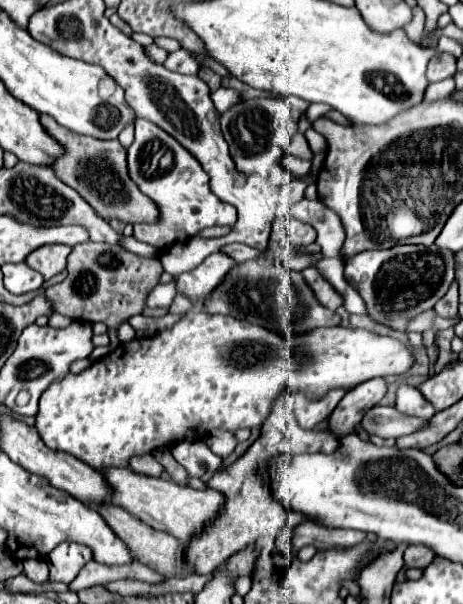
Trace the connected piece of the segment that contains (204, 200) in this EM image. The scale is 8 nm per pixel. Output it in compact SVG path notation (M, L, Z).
M136 119L136 137L128 147L128 169L132 181L156 201L160 207L160 219L152 225L134 225L134 237L138 241L150 243L160 251L172 247L172 243L194 237L206 227L214 225L234 225L238 215L230 203L220 201L208 187L208 175L202 165L186 151L172 135L160 127L148 123L146 119Z

